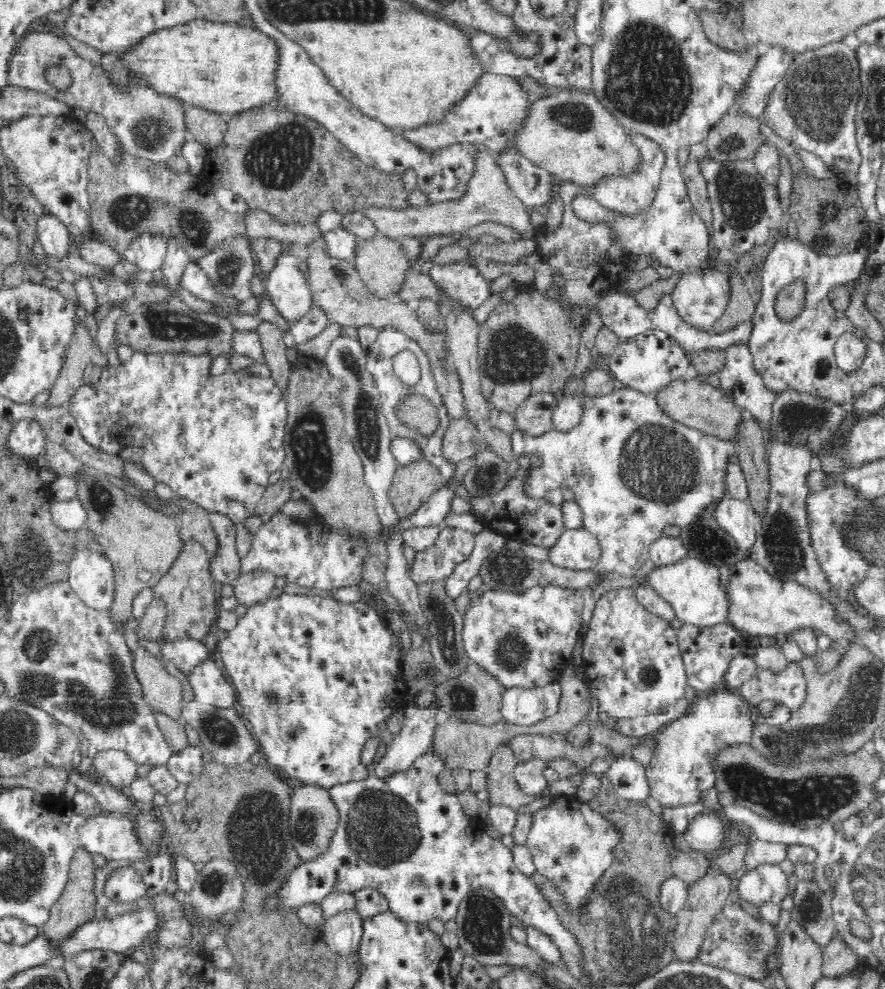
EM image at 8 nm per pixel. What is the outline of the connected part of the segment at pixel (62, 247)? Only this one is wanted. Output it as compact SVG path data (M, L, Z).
M45 212L43 218L38 222L37 237L42 248L54 260L66 260L68 258L68 252L73 252L74 245L72 244L71 235L67 227L56 216L48 212Z

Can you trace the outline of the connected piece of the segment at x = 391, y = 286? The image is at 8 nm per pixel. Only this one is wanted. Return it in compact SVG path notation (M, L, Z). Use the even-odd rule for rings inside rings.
M378 231L368 240L357 239L354 256L353 267L371 294L387 300L388 294L397 294L410 266L410 259L407 258L400 240L392 240Z

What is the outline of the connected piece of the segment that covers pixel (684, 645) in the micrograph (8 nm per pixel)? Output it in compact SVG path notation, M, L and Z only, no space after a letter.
M730 623L715 624L709 627L682 624L678 630L678 643L687 673L687 685L699 692L709 692L724 680L730 661L739 657L746 647L747 638Z

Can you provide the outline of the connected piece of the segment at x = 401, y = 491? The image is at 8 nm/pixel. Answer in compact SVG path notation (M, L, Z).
M425 459L398 466L394 473L388 500L396 514L405 520L413 516L442 485L446 483L442 473Z

